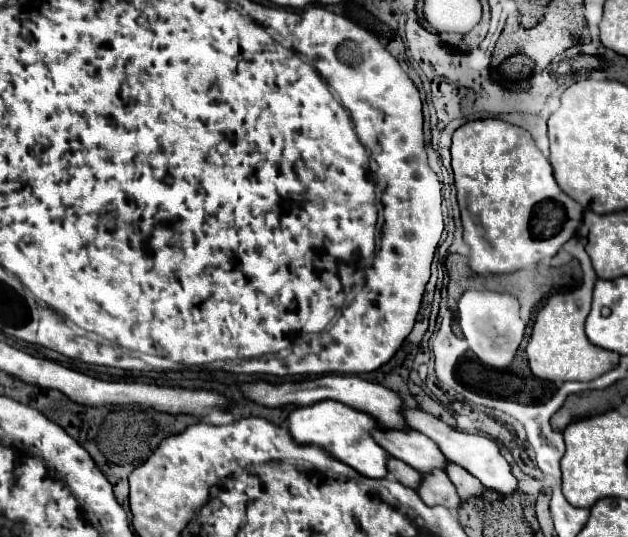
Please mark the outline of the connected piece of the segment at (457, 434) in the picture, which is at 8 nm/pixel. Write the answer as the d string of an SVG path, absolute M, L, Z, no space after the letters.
M403 407L401 409L401 415L403 419L407 421L407 425L411 429L417 429L421 431L423 435L427 435L429 439L433 439L441 453L453 461L453 463L461 463L461 467L465 467L467 471L471 471L471 475L475 475L485 487L497 491L497 493L515 493L517 489L517 481L515 477L511 475L511 469L509 469L509 463L503 459L503 455L499 453L499 447L493 439L489 437L483 437L483 435L469 435L469 433L463 433L463 431L457 431L449 425L445 425L441 419L421 411L421 409L407 409Z

